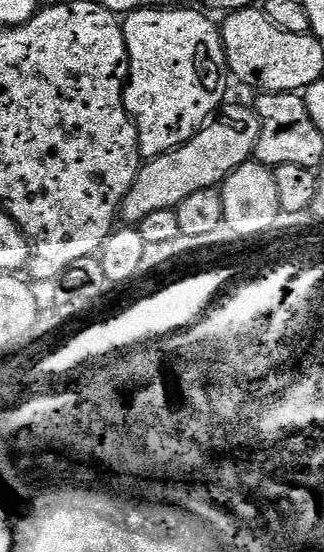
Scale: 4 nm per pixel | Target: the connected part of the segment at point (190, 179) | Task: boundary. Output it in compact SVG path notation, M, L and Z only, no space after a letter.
M235 102L224 105L221 110L224 122L212 120L202 126L183 146L156 158L144 161L139 167L137 180L125 196L121 218L127 224L137 224L161 208L170 210L181 204L185 196L202 190L214 190L241 164L252 161L255 145L261 132L259 114L250 105Z

